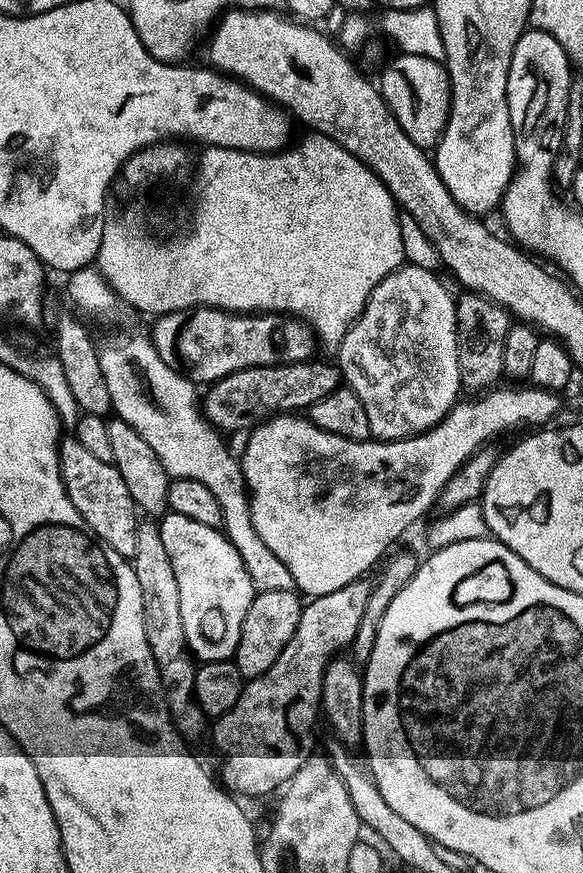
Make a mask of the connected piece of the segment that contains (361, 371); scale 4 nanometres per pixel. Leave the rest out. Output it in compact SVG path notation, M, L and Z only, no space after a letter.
M401 265L390 275L387 275L382 282L378 282L371 291L370 298L364 304L360 317L350 326L350 330L342 338L338 349L338 367L343 383L358 394L362 406L366 409L366 418L370 421L372 436L378 440L407 440L410 436L416 436L420 432L430 430L443 418L450 409L458 403L461 395L460 379L458 378L458 346L456 345L456 301L455 297L446 290L445 286L434 276L433 269Z

